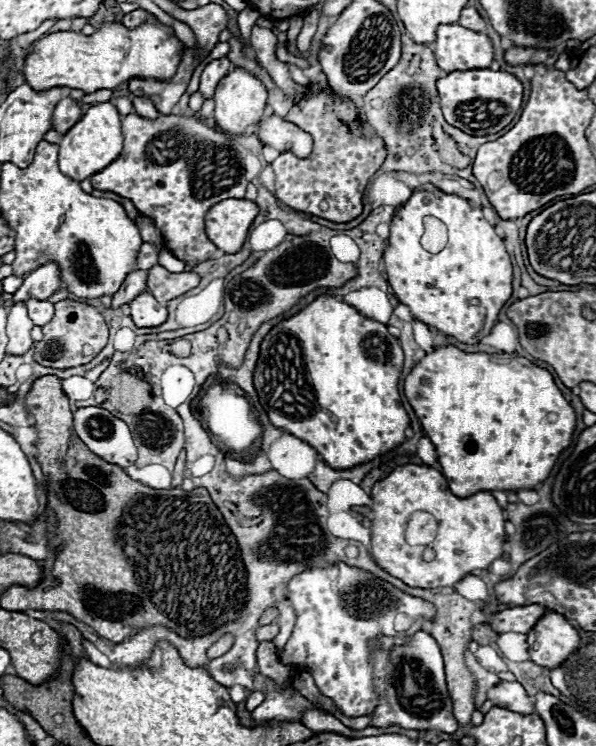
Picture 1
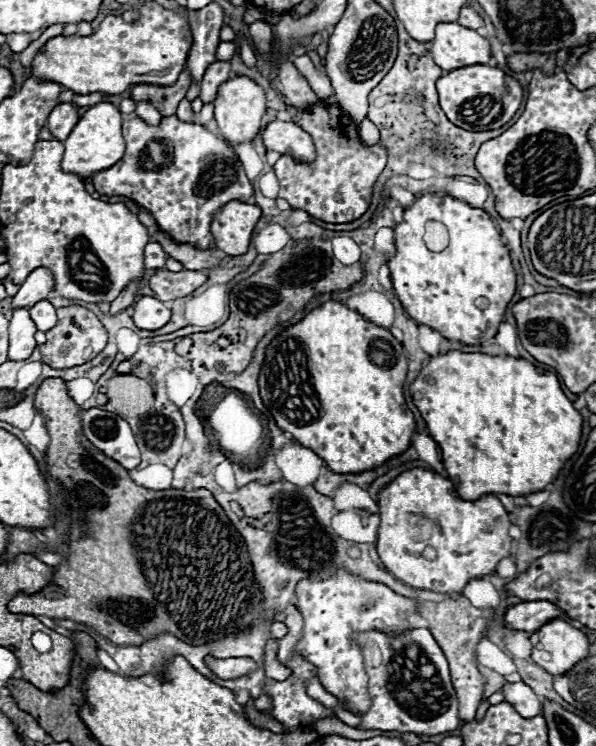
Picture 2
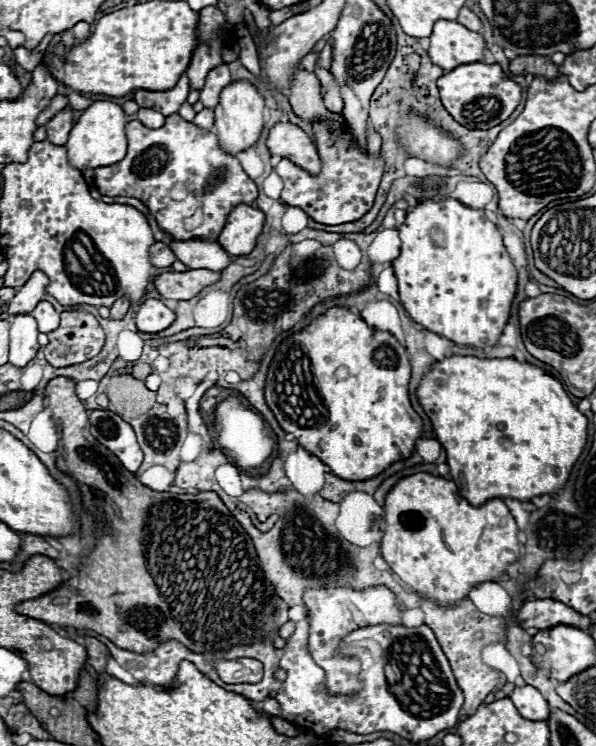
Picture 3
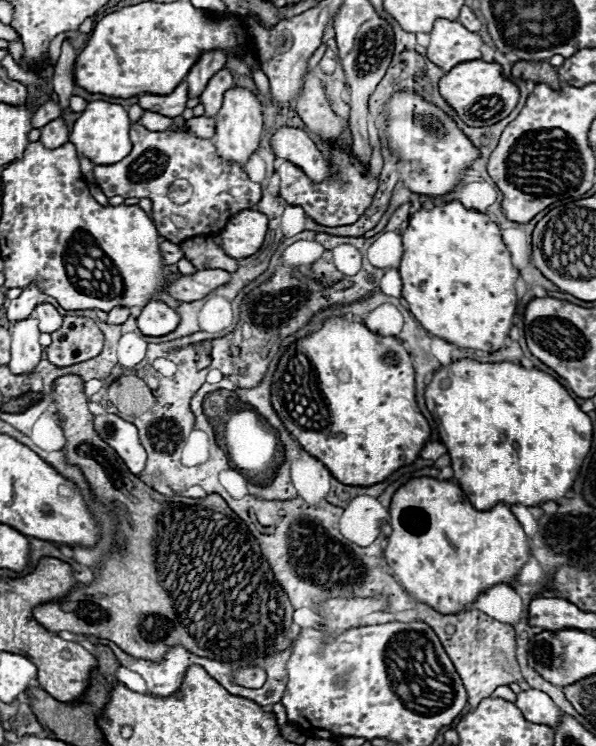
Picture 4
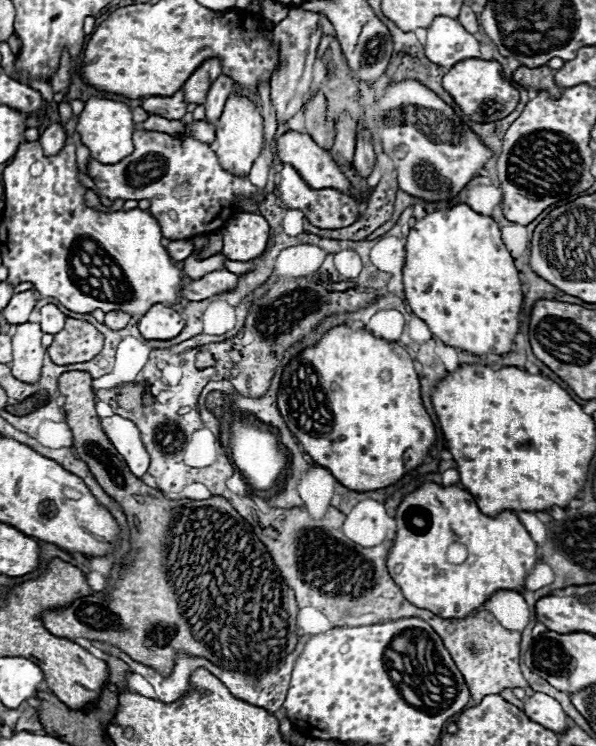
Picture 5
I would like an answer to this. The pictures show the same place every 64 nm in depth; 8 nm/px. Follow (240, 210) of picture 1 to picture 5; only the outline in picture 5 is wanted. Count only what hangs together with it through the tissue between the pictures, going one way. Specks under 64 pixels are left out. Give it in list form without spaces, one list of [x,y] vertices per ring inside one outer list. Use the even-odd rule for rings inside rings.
[[[238,212],[226,222],[226,226],[222,228],[222,236],[224,256],[228,260],[248,262],[264,254],[270,238],[270,226],[260,214]]]

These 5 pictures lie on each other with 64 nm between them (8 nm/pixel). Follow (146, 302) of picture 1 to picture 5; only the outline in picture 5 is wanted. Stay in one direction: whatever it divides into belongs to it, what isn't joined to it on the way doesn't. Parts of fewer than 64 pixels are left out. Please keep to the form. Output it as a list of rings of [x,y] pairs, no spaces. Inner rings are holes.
[[[154,304],[138,322],[138,328],[146,340],[172,340],[184,326],[184,318],[164,304]]]

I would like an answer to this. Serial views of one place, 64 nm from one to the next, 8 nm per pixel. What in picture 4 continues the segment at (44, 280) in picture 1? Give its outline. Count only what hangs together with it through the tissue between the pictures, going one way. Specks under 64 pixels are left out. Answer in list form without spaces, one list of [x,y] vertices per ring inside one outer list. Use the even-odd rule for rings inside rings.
[[[30,284],[28,288],[22,290],[22,294],[14,300],[8,302],[6,306],[6,316],[10,322],[18,322],[18,320],[26,320],[30,316],[30,312],[38,306],[38,296],[40,296],[40,288],[36,284]]]

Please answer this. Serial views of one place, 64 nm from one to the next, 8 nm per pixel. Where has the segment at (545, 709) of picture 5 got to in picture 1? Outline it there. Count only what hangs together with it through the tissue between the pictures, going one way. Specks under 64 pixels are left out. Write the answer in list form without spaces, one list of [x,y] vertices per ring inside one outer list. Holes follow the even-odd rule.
[[[500,682],[488,692],[488,698],[494,700],[494,704],[508,706],[508,710],[518,712],[518,714],[534,712],[534,698],[526,694],[520,682]]]

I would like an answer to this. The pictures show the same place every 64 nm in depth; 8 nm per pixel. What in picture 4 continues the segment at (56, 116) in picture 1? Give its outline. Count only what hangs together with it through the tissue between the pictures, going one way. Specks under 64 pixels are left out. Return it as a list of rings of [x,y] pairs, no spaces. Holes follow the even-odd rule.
[[[56,118],[52,122],[48,122],[44,128],[42,128],[42,138],[40,142],[48,148],[48,150],[54,150],[54,148],[60,148],[62,144],[68,142],[68,128],[66,128],[66,122],[64,118]]]

